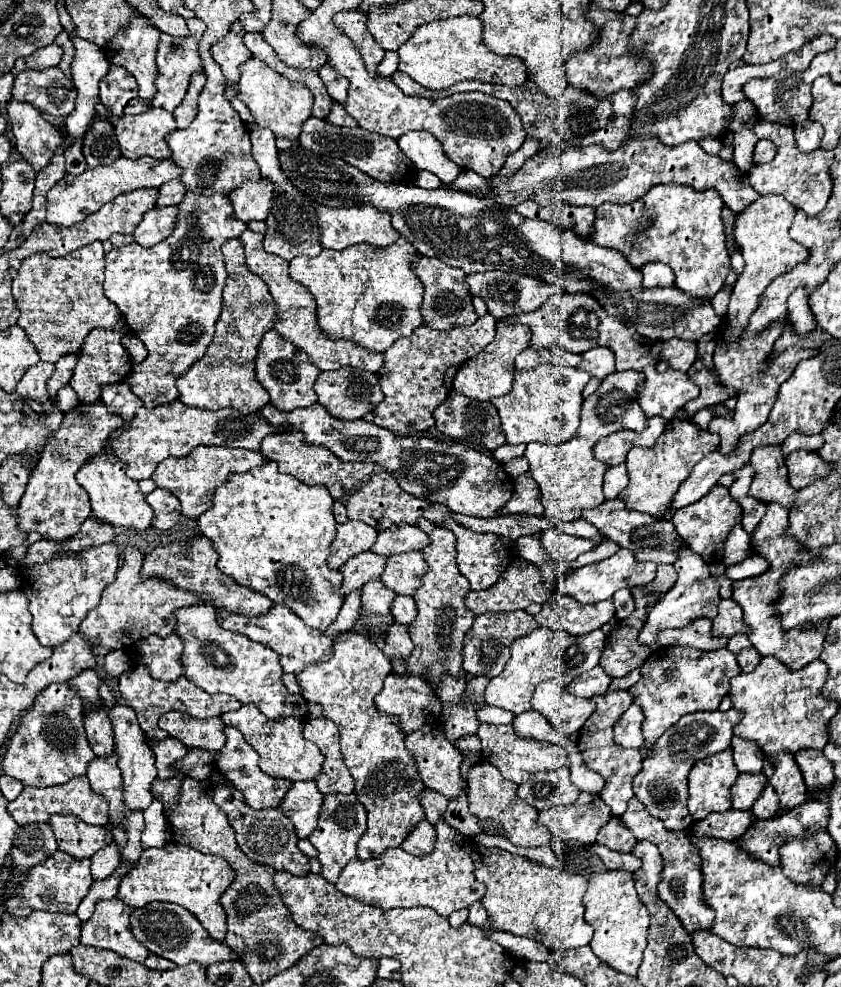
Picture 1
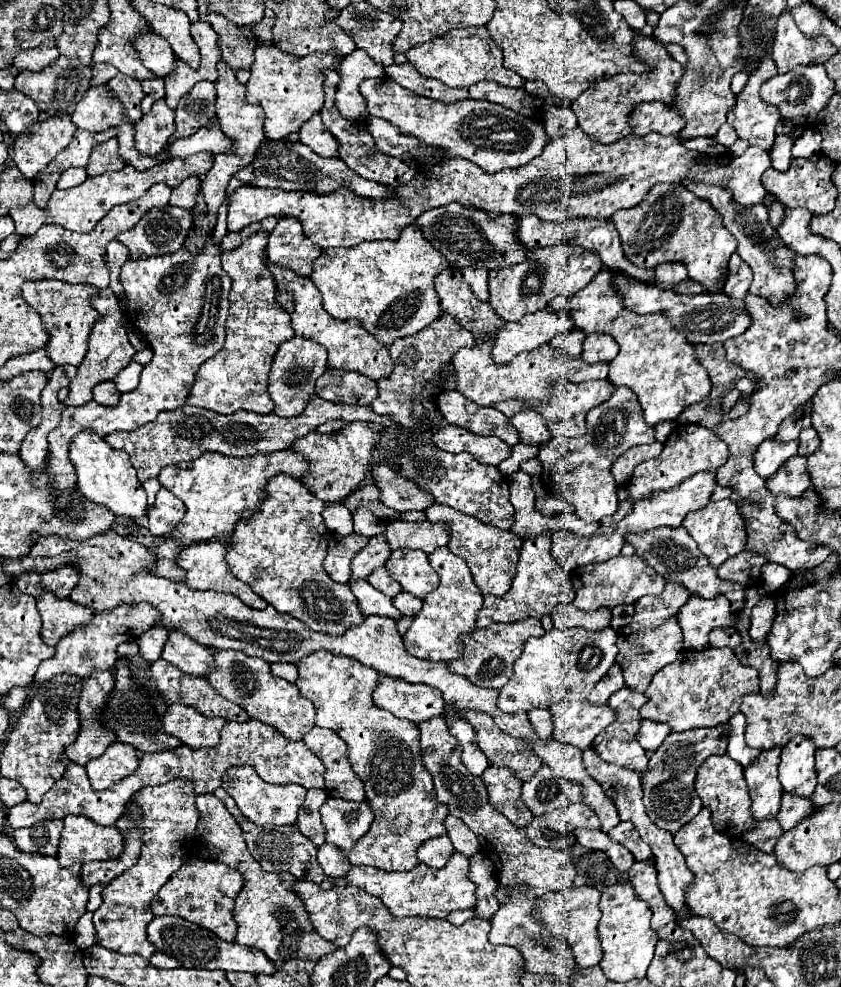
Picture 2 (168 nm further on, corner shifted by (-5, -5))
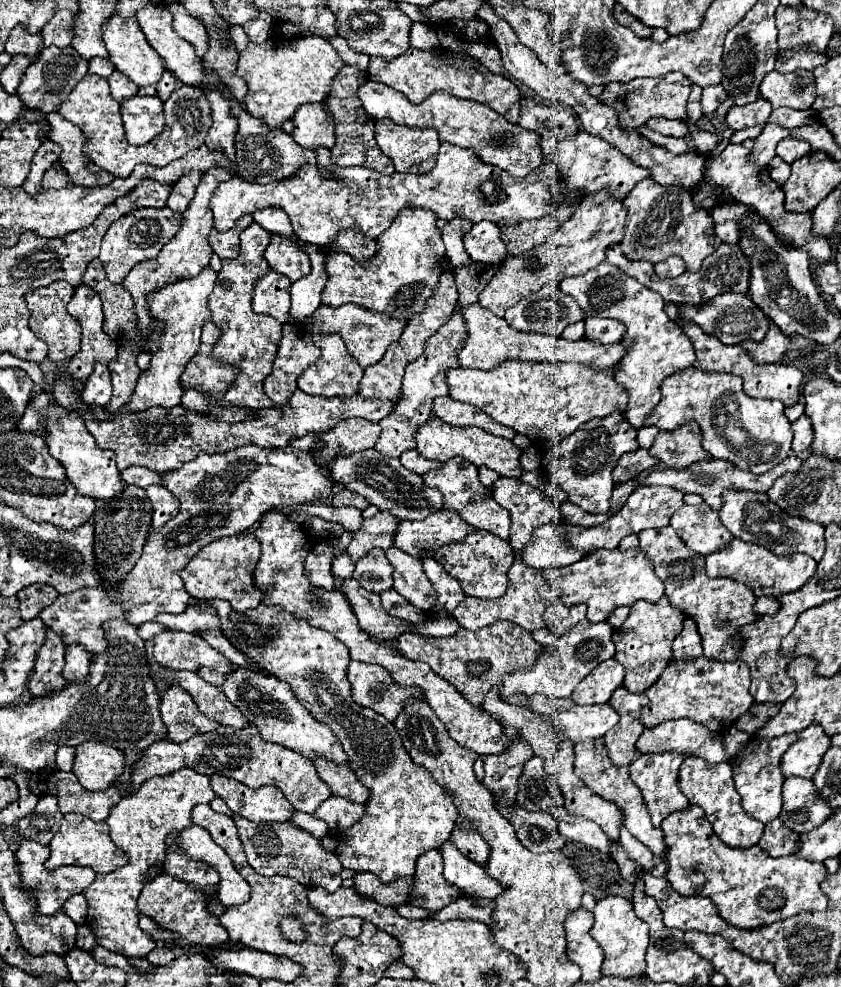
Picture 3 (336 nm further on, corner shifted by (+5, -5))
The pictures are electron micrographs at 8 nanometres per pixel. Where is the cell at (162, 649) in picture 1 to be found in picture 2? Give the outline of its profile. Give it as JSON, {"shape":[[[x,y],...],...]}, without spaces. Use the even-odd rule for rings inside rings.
{"shape":[[[170,631],[170,637],[164,645],[162,659],[168,663],[174,663],[182,673],[188,675],[208,675],[216,669],[214,655],[208,647],[196,643],[188,635],[182,635],[180,631]]]}

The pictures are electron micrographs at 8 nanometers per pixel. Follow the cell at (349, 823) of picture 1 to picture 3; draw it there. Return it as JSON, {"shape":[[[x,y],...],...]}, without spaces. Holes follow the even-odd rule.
{"shape":[[[328,797],[314,813],[316,819],[326,821],[330,835],[338,837],[342,831],[346,831],[348,827],[352,827],[356,821],[360,821],[364,815],[364,805],[352,803],[344,797]]]}

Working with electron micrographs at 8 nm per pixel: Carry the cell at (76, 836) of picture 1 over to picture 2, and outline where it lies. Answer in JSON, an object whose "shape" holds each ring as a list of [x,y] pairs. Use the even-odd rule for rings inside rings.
{"shape":[[[68,815],[60,837],[58,863],[70,867],[74,863],[118,859],[124,851],[124,837],[118,827],[102,827],[82,815]]]}

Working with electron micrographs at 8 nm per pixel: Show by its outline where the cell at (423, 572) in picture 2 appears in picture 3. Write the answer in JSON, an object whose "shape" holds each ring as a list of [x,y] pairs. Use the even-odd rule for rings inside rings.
{"shape":[[[390,547],[386,551],[386,557],[394,567],[394,589],[402,597],[406,597],[414,607],[428,611],[436,601],[436,591],[426,579],[422,563],[396,547]]]}

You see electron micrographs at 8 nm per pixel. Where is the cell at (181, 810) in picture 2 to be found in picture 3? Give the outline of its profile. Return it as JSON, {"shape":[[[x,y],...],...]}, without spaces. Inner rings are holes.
{"shape":[[[180,769],[170,775],[148,779],[136,793],[126,795],[112,807],[106,823],[110,827],[112,841],[126,851],[128,863],[108,875],[96,875],[96,881],[84,889],[84,897],[88,899],[86,925],[92,927],[92,933],[102,947],[126,957],[146,957],[156,947],[154,939],[138,927],[136,901],[144,885],[150,881],[148,871],[152,867],[164,867],[168,853],[166,839],[192,825],[190,811],[196,803],[214,799],[214,791],[208,781],[208,775],[200,775],[192,769]]]}

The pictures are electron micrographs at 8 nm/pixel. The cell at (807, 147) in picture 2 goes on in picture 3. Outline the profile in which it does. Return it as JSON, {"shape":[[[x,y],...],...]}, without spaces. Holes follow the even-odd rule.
{"shape":[[[790,137],[782,139],[782,141],[778,143],[778,147],[776,147],[776,155],[782,157],[786,163],[796,161],[796,159],[808,155],[810,151],[812,151],[810,143],[806,143],[806,141],[798,141],[798,139],[790,139]]]}

